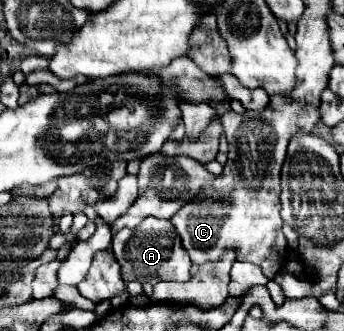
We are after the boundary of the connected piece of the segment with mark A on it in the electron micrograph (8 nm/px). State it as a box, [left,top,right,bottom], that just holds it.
[111,217,191,285]

